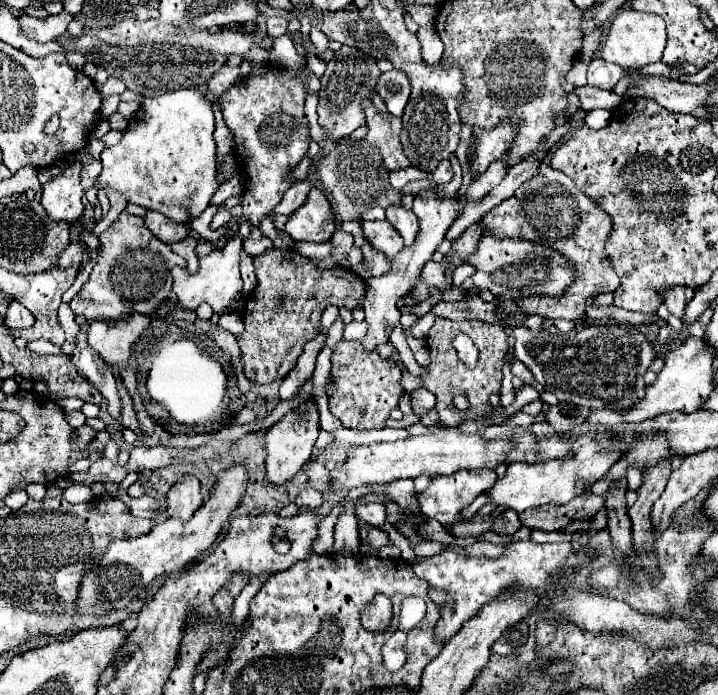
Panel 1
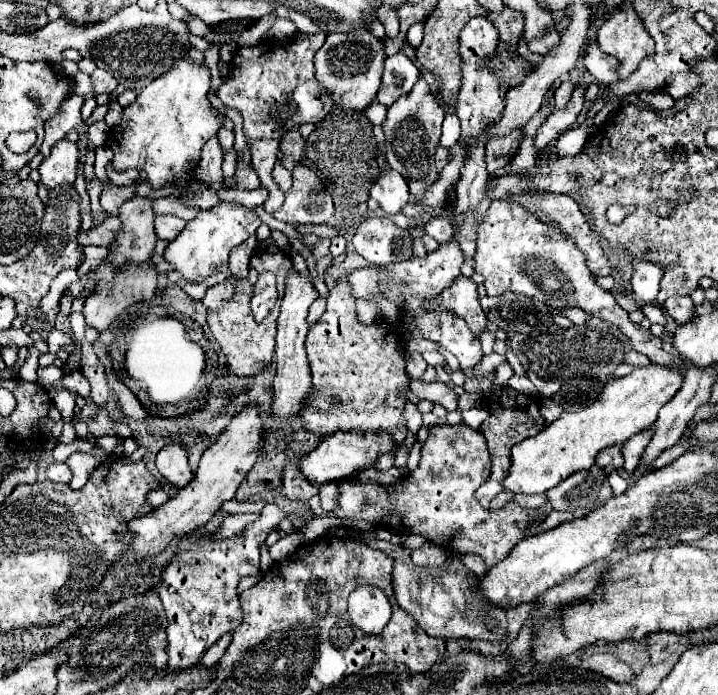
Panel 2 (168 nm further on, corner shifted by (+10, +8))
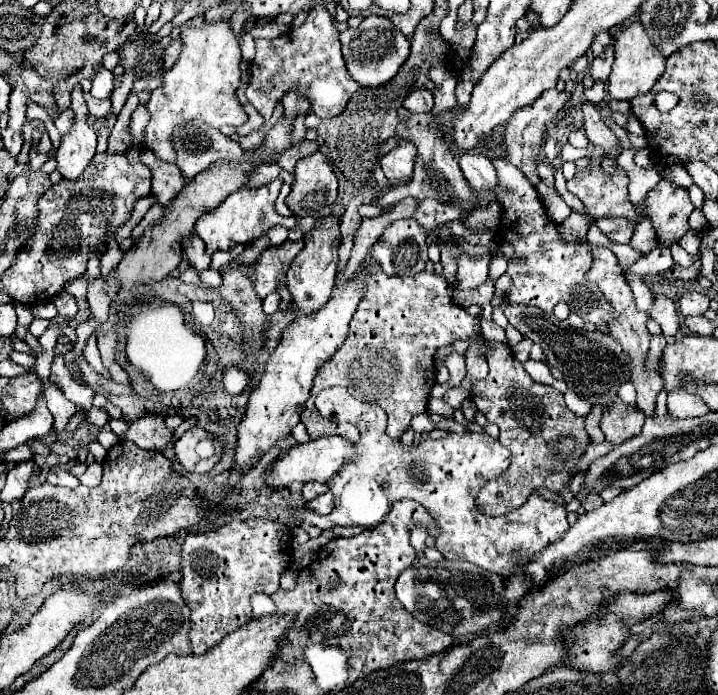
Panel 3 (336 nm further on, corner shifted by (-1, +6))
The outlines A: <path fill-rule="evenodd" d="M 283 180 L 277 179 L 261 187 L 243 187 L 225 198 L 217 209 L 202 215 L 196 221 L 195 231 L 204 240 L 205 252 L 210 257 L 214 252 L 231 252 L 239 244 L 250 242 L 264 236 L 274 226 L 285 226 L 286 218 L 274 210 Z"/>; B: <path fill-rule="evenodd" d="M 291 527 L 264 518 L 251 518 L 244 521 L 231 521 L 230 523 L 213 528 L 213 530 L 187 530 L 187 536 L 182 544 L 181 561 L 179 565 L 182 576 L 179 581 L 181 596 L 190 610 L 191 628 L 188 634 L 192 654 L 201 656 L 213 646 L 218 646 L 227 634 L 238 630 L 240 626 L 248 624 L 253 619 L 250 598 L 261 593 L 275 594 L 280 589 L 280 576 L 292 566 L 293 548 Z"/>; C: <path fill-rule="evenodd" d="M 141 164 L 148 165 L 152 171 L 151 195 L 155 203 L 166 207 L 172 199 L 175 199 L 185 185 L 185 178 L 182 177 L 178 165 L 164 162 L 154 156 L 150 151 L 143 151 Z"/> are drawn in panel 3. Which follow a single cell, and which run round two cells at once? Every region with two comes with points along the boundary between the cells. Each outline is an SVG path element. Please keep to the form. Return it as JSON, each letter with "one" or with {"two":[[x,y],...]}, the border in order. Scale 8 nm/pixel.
{"A":"one","B":"one","C":"one"}

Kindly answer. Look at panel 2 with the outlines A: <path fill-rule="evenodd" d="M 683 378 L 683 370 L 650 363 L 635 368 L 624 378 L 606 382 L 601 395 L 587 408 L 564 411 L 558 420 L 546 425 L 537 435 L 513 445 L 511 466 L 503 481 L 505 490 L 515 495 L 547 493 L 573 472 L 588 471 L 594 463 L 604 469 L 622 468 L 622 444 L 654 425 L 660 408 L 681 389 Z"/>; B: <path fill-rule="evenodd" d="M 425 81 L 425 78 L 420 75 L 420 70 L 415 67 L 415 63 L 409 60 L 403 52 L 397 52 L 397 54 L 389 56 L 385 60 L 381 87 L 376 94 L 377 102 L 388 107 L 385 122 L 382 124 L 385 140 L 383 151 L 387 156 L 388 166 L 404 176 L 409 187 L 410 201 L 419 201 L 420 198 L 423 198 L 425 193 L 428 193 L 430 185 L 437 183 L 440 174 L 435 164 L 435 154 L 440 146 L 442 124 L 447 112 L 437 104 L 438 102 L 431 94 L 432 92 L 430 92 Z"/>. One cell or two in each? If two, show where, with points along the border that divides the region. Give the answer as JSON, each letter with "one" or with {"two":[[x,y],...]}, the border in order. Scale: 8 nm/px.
{"A":{"two":[[621,445],[615,443],[604,447],[595,456],[595,462]]},"B":{"two":[[420,75],[411,90],[407,94],[401,95],[388,107]]}}

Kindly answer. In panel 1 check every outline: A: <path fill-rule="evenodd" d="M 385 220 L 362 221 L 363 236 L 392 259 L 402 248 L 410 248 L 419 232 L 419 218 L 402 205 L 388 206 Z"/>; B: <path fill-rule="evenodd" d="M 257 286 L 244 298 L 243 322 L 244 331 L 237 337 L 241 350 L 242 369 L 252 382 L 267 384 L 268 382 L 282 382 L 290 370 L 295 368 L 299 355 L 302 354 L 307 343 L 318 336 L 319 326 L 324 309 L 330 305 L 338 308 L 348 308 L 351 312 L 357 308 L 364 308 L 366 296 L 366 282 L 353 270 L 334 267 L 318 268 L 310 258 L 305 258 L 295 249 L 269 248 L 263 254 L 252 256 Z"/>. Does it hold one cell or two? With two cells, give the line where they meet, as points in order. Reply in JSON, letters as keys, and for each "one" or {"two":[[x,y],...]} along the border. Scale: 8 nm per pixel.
{"A":{"two":[[385,219],[400,235],[404,246]]},"B":"one"}

